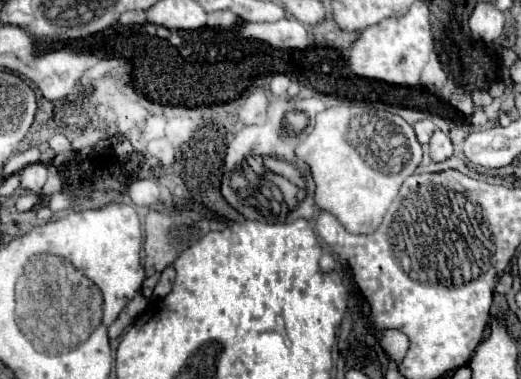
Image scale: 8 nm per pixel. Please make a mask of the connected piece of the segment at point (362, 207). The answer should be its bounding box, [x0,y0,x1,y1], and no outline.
[295,107,433,233]

